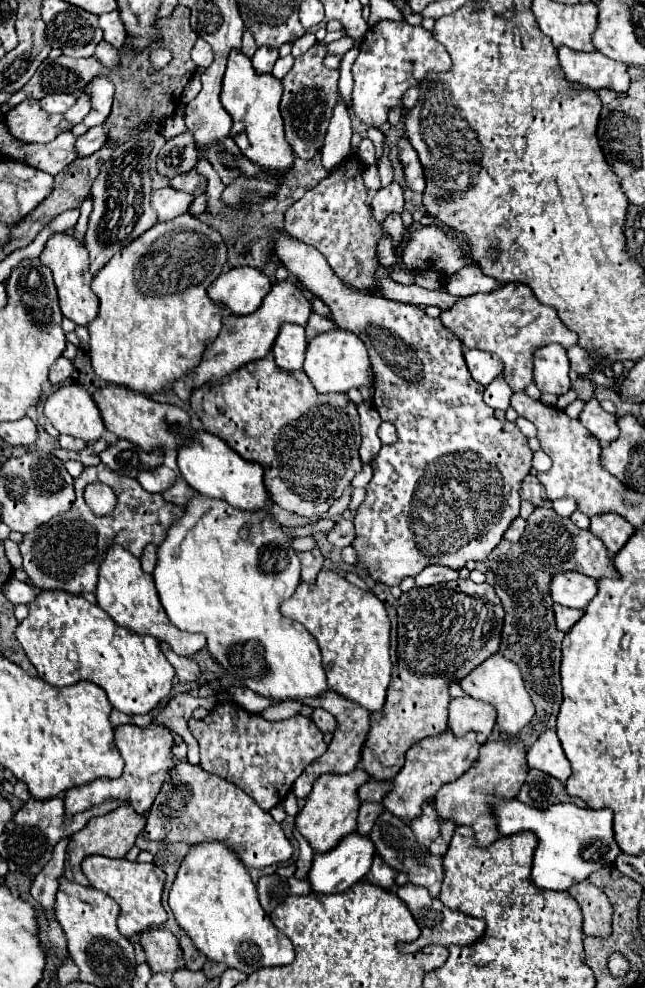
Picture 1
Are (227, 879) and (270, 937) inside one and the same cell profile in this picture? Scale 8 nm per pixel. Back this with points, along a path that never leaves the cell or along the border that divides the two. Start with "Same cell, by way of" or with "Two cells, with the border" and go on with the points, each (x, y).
Same cell, by way of (235, 916)

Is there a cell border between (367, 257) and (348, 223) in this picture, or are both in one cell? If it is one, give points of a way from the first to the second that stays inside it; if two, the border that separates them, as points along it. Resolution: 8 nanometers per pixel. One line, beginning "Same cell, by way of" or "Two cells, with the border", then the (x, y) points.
Same cell, by way of (360, 238)

